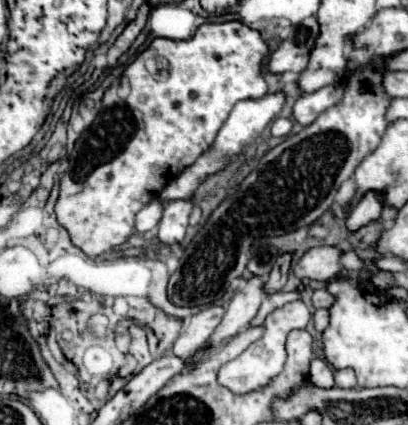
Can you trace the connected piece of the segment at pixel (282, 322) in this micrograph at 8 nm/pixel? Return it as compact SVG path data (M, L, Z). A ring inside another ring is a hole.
M297 300L297 302L291 302L291 304L285 304L283 308L271 312L265 320L265 334L253 342L245 352L241 352L235 360L227 362L219 374L217 374L217 380L221 386L229 388L231 392L235 394L247 394L251 390L259 390L263 388L265 384L269 384L271 378L275 378L281 370L283 370L283 364L285 364L285 358L287 358L287 352L285 352L285 342L287 342L287 336L291 330L299 330L299 328L305 328L309 324L309 310L307 306Z

